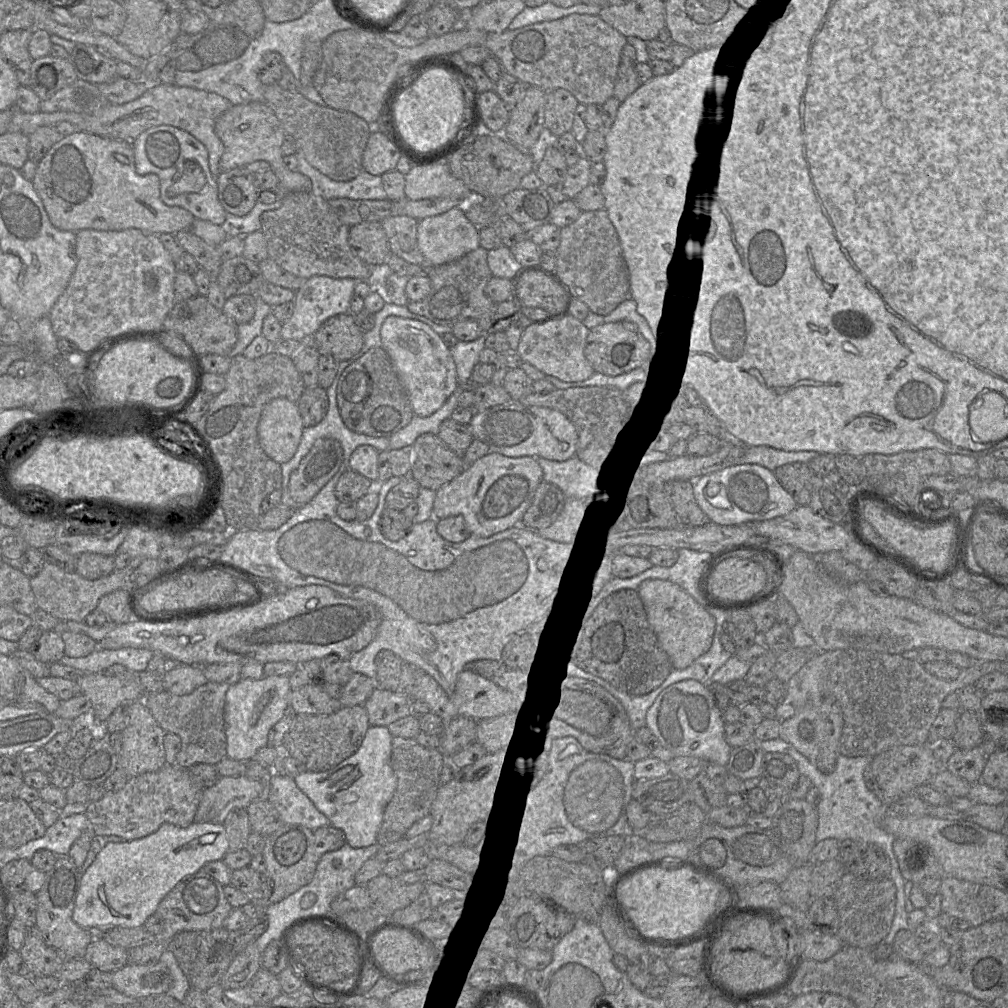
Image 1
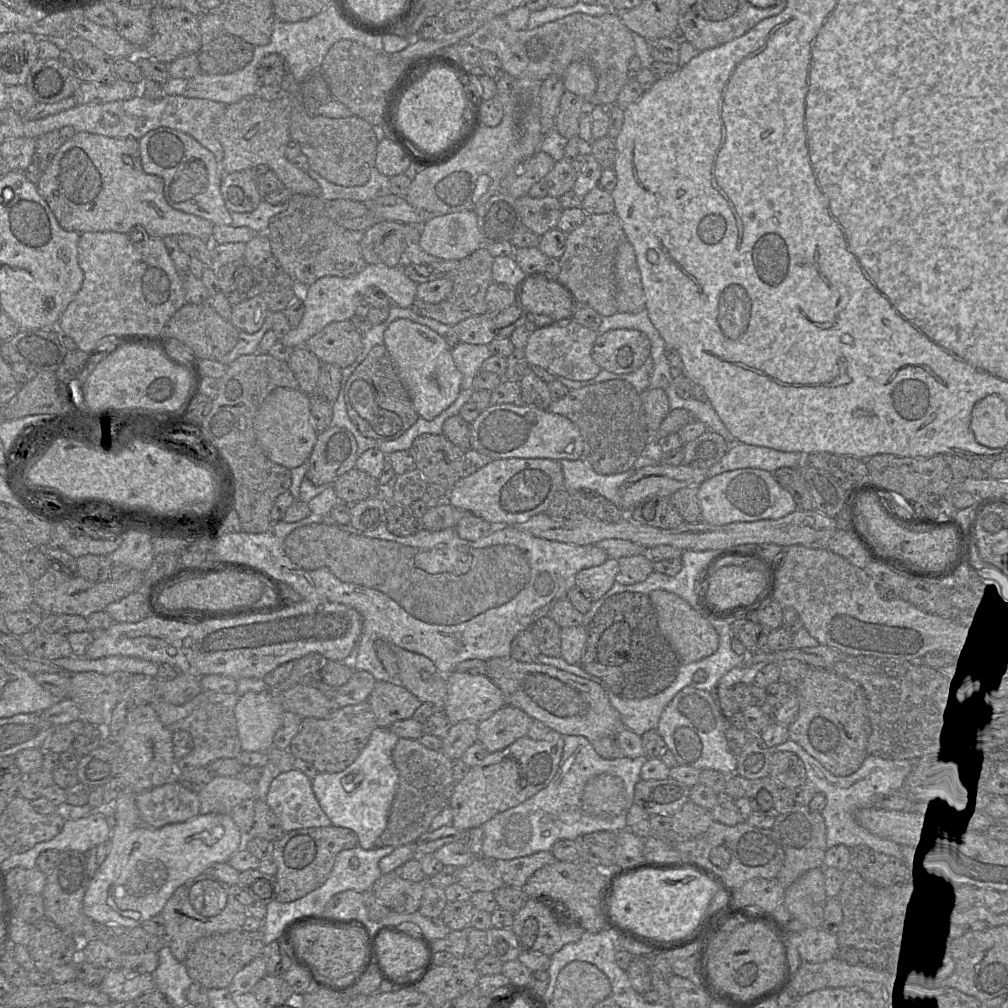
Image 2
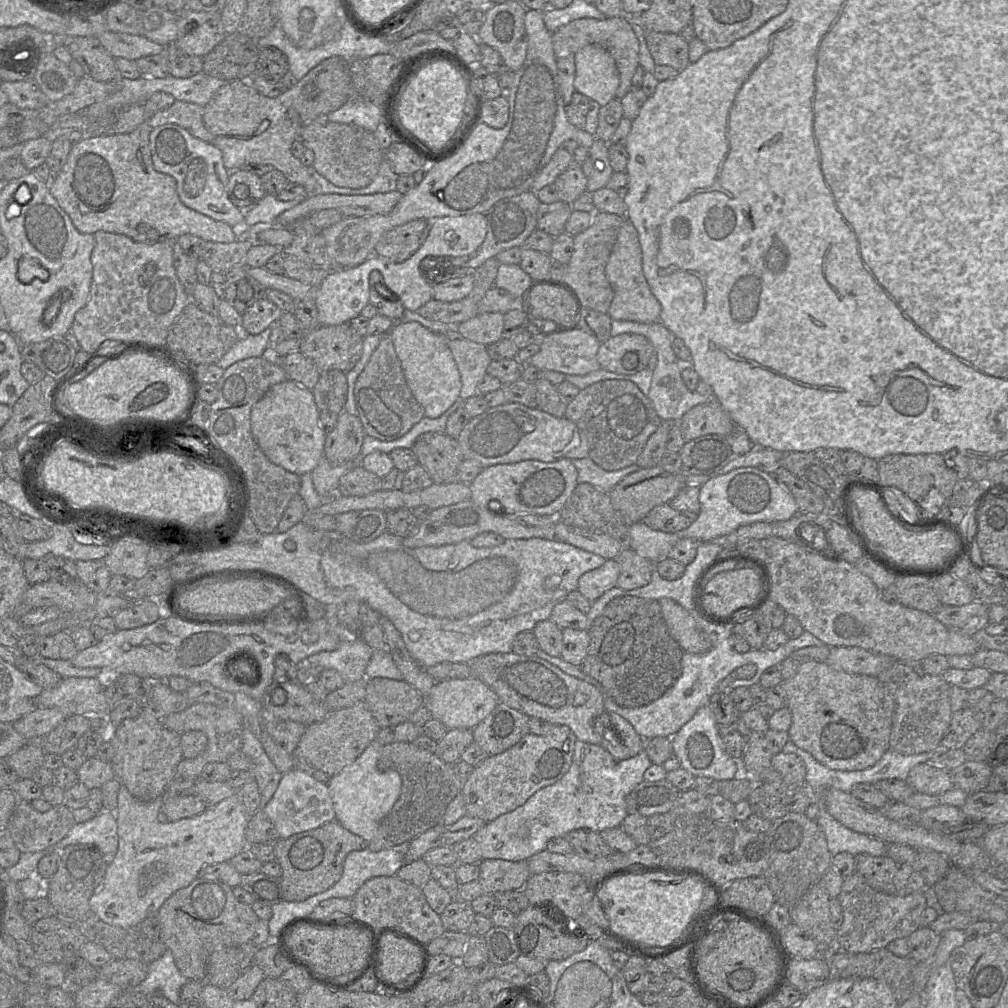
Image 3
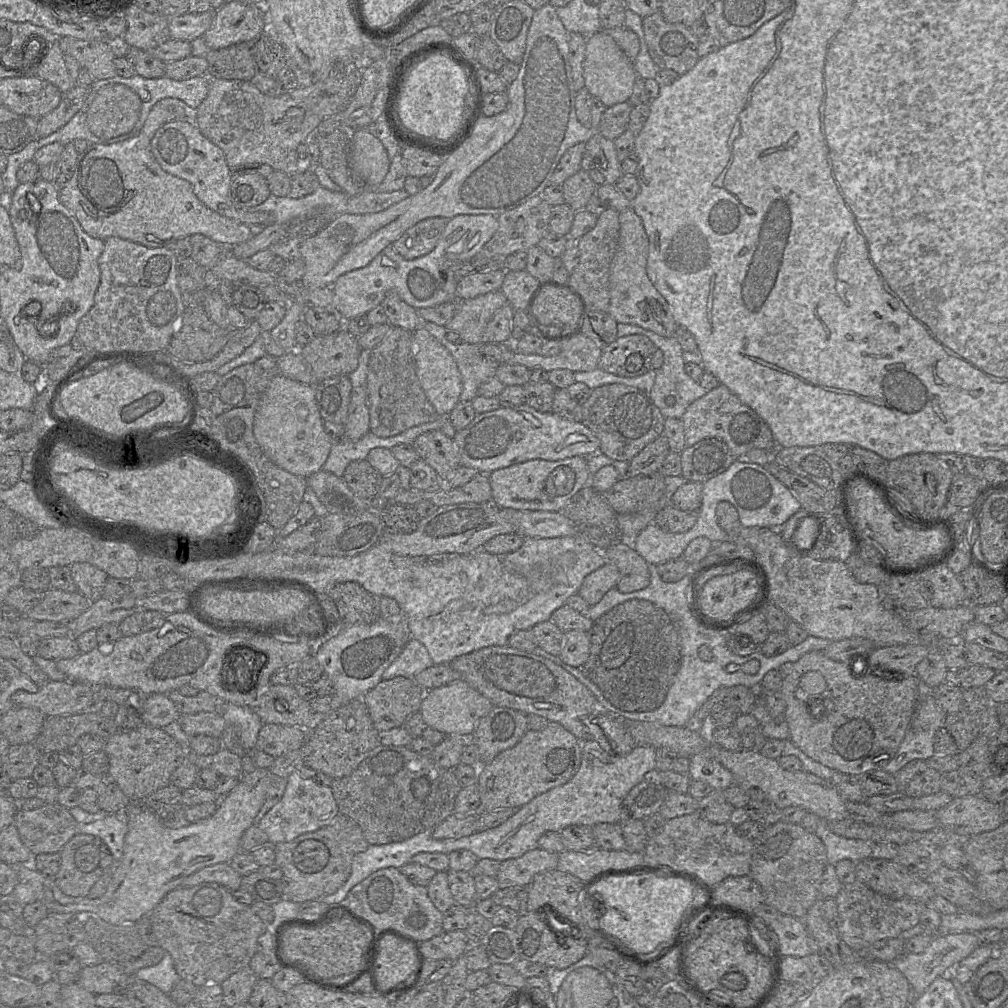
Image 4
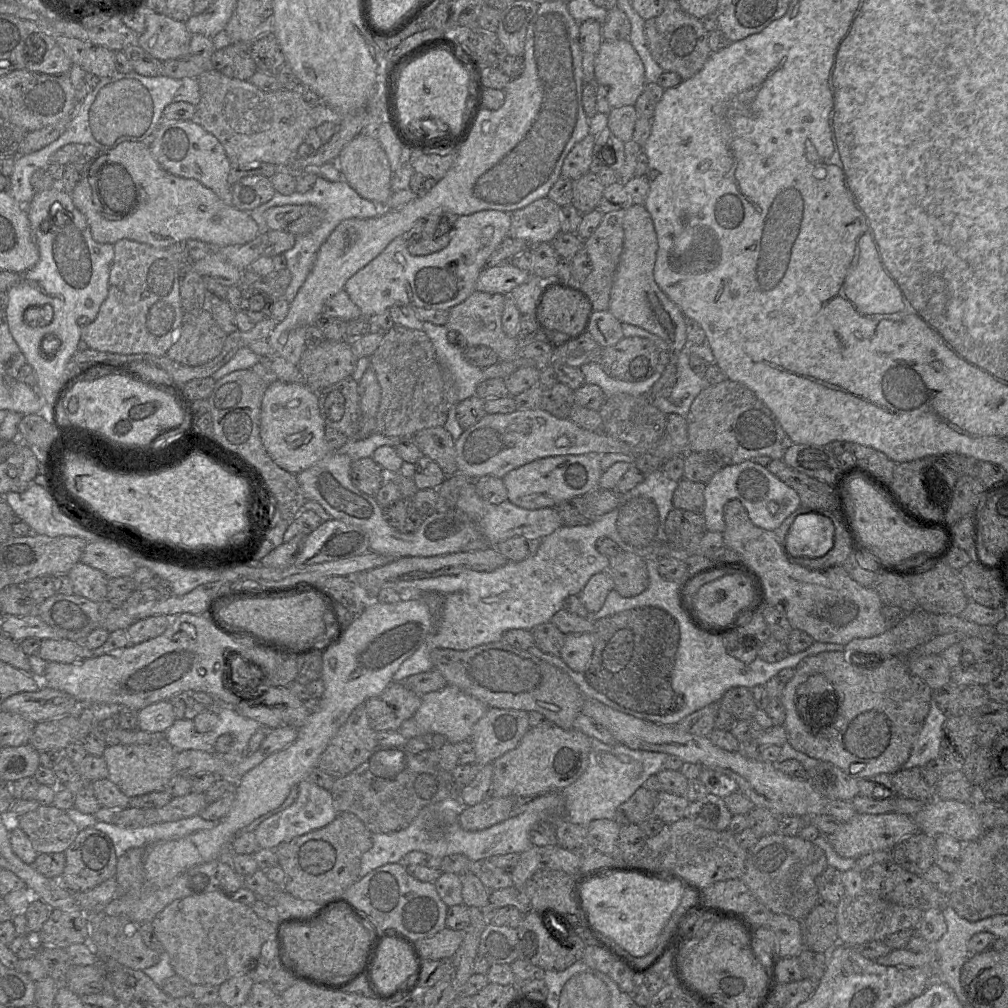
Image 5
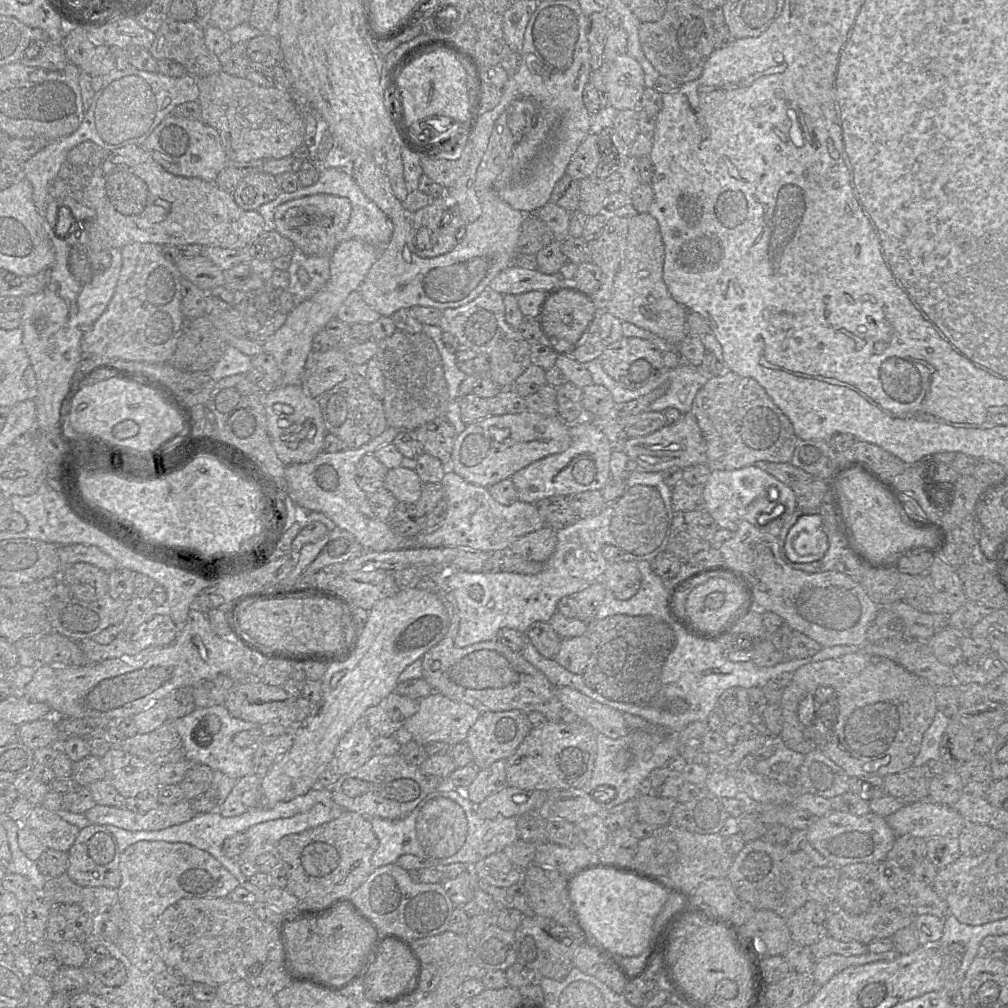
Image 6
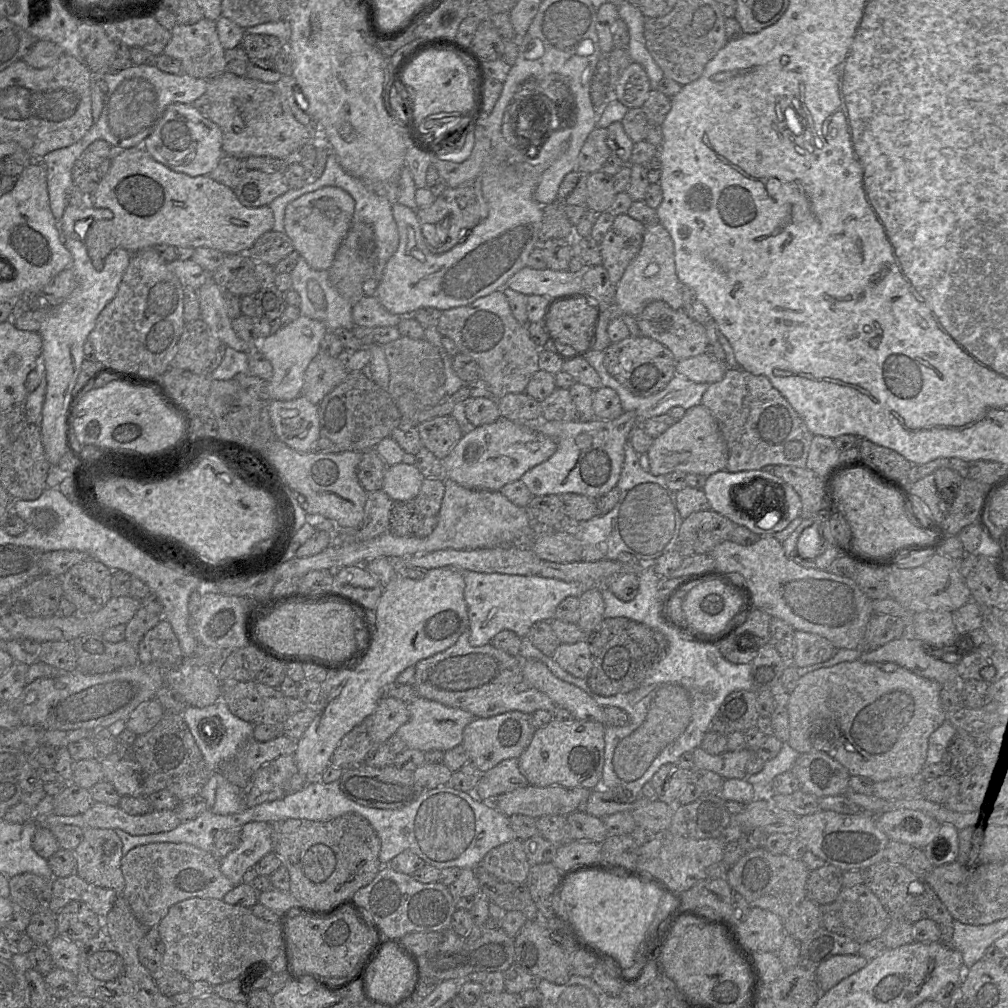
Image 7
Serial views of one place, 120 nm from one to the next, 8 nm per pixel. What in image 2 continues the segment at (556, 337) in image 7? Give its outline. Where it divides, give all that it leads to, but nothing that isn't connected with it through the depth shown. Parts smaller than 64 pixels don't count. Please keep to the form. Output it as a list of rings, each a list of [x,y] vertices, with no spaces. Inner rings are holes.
[[[527,279],[519,294],[526,310],[547,315],[551,321],[565,320],[573,311],[571,297],[558,285],[542,279]]]

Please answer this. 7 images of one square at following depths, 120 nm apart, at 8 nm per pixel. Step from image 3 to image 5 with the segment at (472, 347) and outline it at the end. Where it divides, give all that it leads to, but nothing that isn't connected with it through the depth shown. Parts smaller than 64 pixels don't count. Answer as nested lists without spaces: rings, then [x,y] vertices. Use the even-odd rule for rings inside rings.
[[[424,322],[422,330],[432,341],[442,370],[453,378],[458,402],[476,395],[477,386],[487,380],[484,379],[484,368],[470,364],[463,355],[463,348],[448,341],[449,330],[445,325]]]

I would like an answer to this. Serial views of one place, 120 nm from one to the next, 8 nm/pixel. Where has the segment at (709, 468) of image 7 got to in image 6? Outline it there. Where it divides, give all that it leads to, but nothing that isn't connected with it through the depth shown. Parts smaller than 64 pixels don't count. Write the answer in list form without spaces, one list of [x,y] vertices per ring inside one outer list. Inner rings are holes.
[[[691,412],[682,415],[676,423],[666,425],[650,435],[628,438],[623,444],[616,445],[616,449],[621,449],[638,465],[638,469],[645,472],[663,473],[672,467],[685,469],[707,463],[706,444],[697,420]]]

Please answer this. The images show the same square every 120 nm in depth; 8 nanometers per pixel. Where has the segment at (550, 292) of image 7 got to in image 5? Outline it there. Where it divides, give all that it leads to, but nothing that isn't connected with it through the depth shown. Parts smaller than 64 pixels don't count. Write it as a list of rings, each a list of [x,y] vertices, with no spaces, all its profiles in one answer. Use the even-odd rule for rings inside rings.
[[[512,263],[486,266],[477,279],[476,291],[509,296],[515,287],[526,282],[531,276],[530,272],[521,270]]]

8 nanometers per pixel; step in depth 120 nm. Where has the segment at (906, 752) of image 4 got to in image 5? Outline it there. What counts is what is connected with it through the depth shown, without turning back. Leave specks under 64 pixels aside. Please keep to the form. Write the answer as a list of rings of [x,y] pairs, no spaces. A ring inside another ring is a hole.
[[[932,693],[932,703],[929,713],[915,741],[911,755],[902,769],[925,767],[929,761],[940,756],[942,729],[946,718],[933,701]]]

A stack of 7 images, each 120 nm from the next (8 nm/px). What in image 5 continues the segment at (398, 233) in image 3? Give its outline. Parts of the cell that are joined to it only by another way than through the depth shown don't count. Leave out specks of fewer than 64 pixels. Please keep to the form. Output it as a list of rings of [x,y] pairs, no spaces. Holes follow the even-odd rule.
[[[436,210],[418,220],[405,234],[407,248],[412,255],[423,256],[444,249],[454,234],[459,215],[449,210]]]

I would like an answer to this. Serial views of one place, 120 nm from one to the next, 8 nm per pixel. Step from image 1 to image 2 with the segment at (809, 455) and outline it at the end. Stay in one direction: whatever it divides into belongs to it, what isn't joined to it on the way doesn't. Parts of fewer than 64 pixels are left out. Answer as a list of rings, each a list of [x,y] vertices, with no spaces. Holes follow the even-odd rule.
[[[745,443],[729,444],[721,460],[708,468],[708,477],[742,468],[757,468],[770,473],[781,467],[797,468],[805,463],[807,455],[809,454],[778,451]]]

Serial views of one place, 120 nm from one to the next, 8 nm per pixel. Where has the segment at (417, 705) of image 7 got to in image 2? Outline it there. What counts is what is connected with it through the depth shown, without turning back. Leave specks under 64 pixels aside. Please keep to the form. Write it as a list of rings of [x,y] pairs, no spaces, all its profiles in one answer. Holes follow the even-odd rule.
[[[452,671],[446,676],[446,682],[448,694],[442,711],[451,724],[456,724],[460,721],[479,723],[506,705],[502,691],[487,675],[472,675],[465,672]]]

